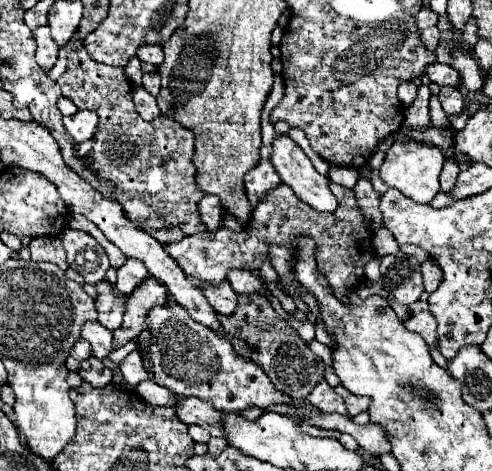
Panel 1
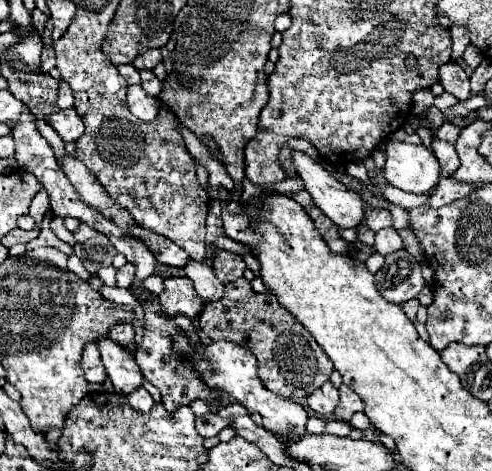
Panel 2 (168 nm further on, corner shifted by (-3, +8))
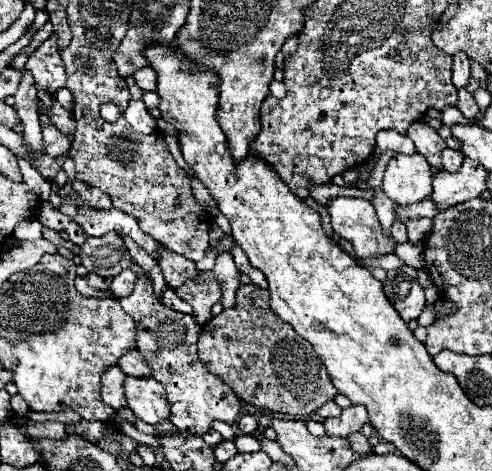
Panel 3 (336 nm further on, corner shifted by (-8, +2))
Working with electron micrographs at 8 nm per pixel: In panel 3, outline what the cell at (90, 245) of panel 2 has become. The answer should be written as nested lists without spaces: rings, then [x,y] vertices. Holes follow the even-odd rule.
[[[104,234],[100,238],[88,236],[82,246],[82,266],[88,272],[94,272],[102,278],[118,276],[132,264],[132,256],[128,254],[122,238],[118,234]]]

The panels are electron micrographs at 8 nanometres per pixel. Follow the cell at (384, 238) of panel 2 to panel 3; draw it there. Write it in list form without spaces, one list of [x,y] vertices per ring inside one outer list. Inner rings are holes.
[[[396,244],[394,248],[394,254],[406,262],[408,266],[414,266],[414,268],[424,268],[424,254],[422,254],[422,246],[416,246],[416,244]]]

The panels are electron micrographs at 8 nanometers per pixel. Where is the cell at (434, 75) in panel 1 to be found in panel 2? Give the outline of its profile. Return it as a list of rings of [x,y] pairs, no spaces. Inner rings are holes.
[[[449,62],[449,64],[443,64],[439,68],[439,82],[441,86],[445,88],[445,92],[453,94],[457,100],[467,100],[471,96],[471,90],[469,90],[469,78],[465,76],[463,68]]]

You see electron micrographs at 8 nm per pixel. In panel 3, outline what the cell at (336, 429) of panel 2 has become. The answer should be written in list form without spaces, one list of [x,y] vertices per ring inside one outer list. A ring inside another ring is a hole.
[[[356,432],[356,434],[350,434],[348,438],[348,446],[350,450],[354,450],[356,454],[368,454],[372,448],[370,448],[370,442],[368,438],[362,434],[362,432]]]

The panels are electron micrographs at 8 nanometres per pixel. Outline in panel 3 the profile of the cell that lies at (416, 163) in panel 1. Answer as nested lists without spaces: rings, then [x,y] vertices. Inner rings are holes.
[[[396,154],[388,164],[382,190],[396,204],[414,204],[430,198],[432,170],[422,154]]]

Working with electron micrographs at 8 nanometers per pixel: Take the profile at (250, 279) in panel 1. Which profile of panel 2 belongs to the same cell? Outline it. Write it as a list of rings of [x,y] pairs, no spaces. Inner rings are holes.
[[[219,250],[211,268],[213,268],[213,272],[215,272],[215,276],[219,278],[221,284],[229,284],[229,282],[235,282],[243,274],[245,262],[239,260],[239,256],[233,254],[233,252]]]

